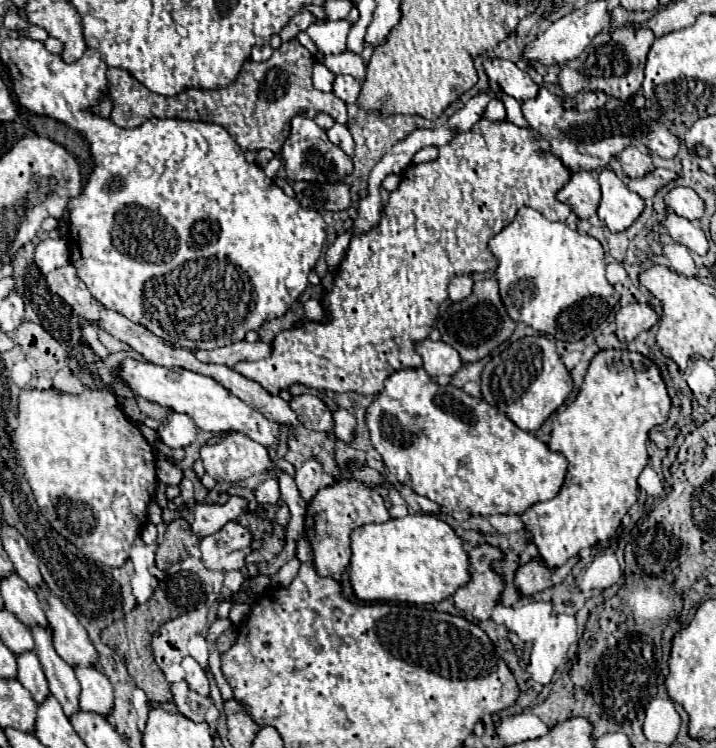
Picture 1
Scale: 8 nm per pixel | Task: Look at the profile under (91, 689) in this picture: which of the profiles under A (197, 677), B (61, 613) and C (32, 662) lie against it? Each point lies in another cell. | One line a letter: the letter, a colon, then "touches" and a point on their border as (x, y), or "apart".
A: apart
B: touches (84, 665)
C: apart

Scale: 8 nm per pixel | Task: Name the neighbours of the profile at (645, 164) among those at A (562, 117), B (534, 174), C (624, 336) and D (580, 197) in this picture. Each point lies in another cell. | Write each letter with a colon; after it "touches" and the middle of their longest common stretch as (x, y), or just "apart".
A: touches (626, 147)
B: apart
C: apart
D: apart

